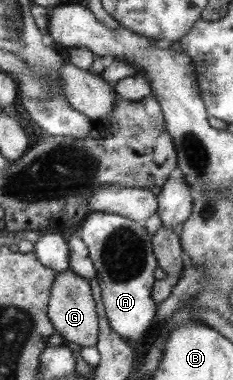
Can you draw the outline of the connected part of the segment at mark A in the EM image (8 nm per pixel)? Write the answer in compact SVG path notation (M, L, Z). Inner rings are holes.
M90 212L78 231L96 272L109 325L125 340L140 340L154 316L152 284L157 258L150 248L153 235L133 219L101 212Z

